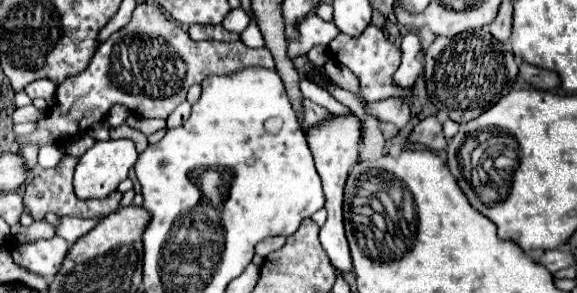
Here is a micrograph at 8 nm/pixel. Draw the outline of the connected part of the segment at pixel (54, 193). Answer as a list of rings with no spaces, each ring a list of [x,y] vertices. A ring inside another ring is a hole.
[[[64,155],[60,165],[54,169],[38,169],[38,173],[34,175],[34,179],[26,185],[26,193],[24,193],[24,205],[30,211],[30,215],[34,217],[34,221],[40,221],[46,217],[46,213],[56,213],[58,217],[80,217],[80,219],[102,219],[114,211],[120,209],[120,201],[122,201],[122,193],[114,191],[112,195],[108,195],[108,199],[76,199],[74,189],[72,189],[72,175],[74,175],[74,167],[76,167],[78,159],[72,159],[70,155]]]

